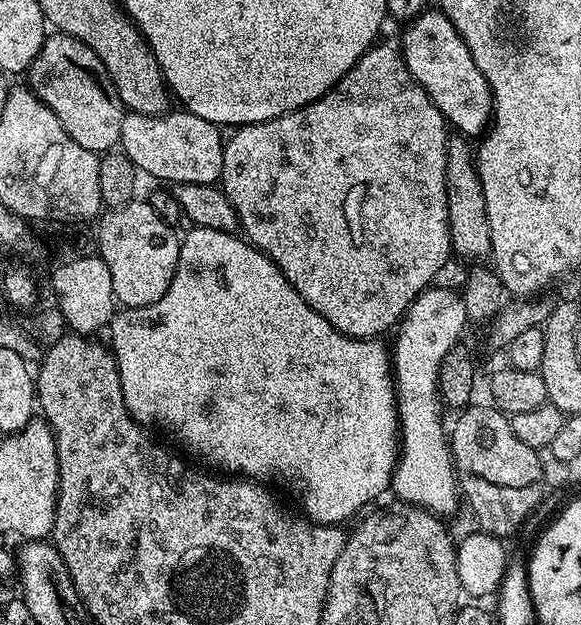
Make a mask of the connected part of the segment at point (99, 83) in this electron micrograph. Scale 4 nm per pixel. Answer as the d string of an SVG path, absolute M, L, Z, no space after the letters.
M52 31L43 41L37 58L33 58L25 79L35 97L45 102L53 114L57 114L57 122L65 126L65 134L69 134L77 146L104 154L119 144L121 122L125 115L123 103L101 58L97 58L97 54L93 54L85 42L64 32Z

